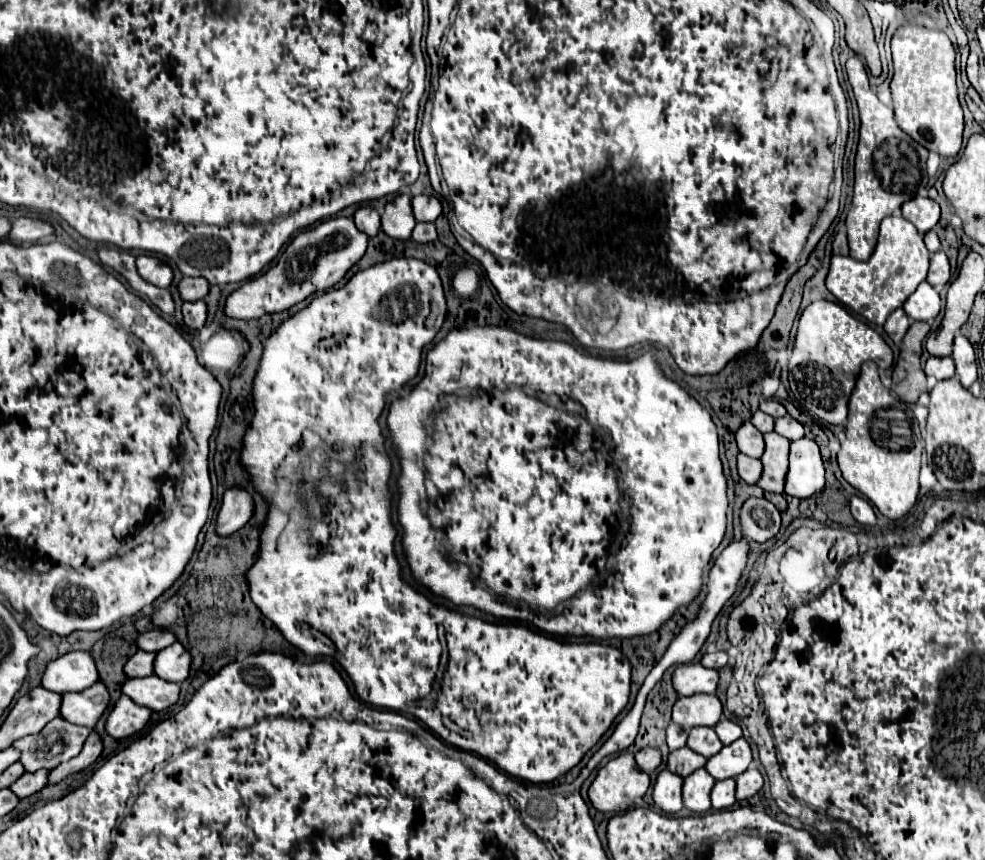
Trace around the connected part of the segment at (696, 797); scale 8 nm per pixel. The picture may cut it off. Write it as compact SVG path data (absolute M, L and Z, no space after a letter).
M705 768L695 770L691 776L687 776L683 780L683 806L691 812L709 812L711 810L711 802L709 802L709 794L713 788L715 780L707 774Z

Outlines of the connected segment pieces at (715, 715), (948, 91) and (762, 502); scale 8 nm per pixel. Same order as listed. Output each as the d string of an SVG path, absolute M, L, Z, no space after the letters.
M695 694L689 698L677 698L673 706L671 720L685 730L693 726L715 726L721 718L721 702L717 696L707 694Z
M901 26L891 38L893 66L895 74L891 80L893 92L893 108L895 120L903 132L907 132L915 142L925 146L931 152L953 158L961 150L961 134L963 134L963 110L957 98L957 72L955 72L955 50L947 34L941 30L929 30L925 26Z
M749 498L739 514L743 536L753 542L771 540L781 526L779 510L765 498Z

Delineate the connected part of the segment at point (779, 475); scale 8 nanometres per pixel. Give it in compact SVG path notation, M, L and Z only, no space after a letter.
M777 432L763 434L765 452L761 456L763 474L757 482L765 492L783 492L783 474L787 474L787 450L789 440L779 436Z

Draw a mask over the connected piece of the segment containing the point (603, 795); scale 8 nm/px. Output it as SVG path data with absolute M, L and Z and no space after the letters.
M623 752L609 760L595 776L589 788L589 800L599 812L625 812L645 796L649 776L639 772L633 754Z

